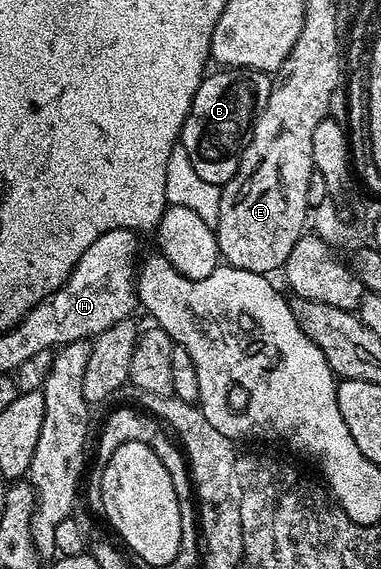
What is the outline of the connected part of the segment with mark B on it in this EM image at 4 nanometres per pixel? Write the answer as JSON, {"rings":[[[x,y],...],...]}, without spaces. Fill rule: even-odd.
{"rings":[[[225,67],[217,72],[221,73],[210,72],[197,89],[179,143],[186,148],[196,174],[208,183],[223,187],[237,173],[241,152],[257,116],[267,107],[267,95],[271,95],[273,83],[270,74],[260,69]]]}

